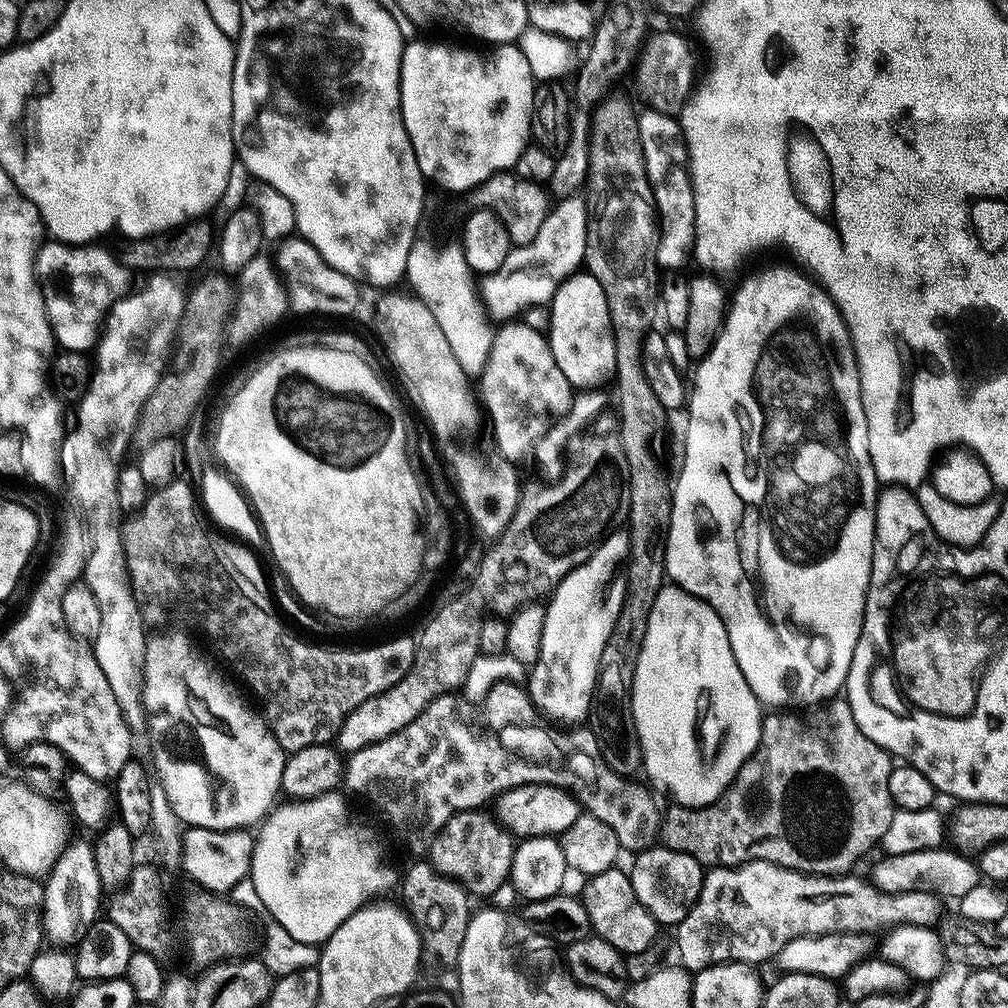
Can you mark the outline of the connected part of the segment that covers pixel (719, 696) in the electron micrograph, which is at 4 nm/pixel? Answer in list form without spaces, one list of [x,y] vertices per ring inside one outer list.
[[[665,583],[661,592],[654,598],[654,606],[650,610],[648,632],[640,647],[640,654],[636,659],[636,669],[632,679],[632,724],[636,727],[636,737],[640,743],[643,775],[648,775],[664,792],[669,792],[673,801],[687,808],[704,808],[713,804],[732,784],[736,777],[736,769],[741,768],[754,754],[760,744],[760,726],[762,723],[762,705],[760,699],[750,690],[746,678],[742,678],[742,670],[738,670],[738,662],[734,662],[734,652],[730,650],[730,638],[726,634],[726,626],[722,618],[706,602],[702,602],[689,592],[682,591],[674,584]]]

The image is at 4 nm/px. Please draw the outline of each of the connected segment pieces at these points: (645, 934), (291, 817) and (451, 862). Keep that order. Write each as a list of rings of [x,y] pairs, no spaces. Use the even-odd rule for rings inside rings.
[[[617,866],[610,870],[602,870],[602,874],[587,877],[582,893],[586,906],[586,914],[590,914],[590,926],[593,933],[600,936],[610,946],[628,956],[638,956],[647,953],[648,947],[656,940],[658,925],[652,915],[638,902],[638,894],[634,894],[632,877],[623,867]]]
[[[333,790],[309,800],[277,803],[254,832],[250,884],[252,880],[261,906],[280,923],[290,939],[300,944],[323,945],[350,914],[364,907],[369,898],[379,897],[376,896],[379,892],[386,891],[398,880],[398,872],[384,861],[384,848],[375,830],[355,820],[338,793]]]
[[[488,810],[454,813],[430,845],[430,863],[452,880],[457,880],[465,892],[476,896],[492,896],[512,875],[512,855],[516,853],[514,837]]]

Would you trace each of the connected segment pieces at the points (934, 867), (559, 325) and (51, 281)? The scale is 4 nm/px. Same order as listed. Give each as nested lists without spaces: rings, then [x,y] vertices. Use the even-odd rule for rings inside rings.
[[[947,847],[927,848],[918,850],[914,854],[885,855],[872,868],[870,879],[876,887],[887,892],[913,892],[922,890],[934,895],[947,898],[958,898],[969,890],[974,890],[982,882],[980,869],[975,859],[961,854],[959,851],[947,852]]]
[[[577,270],[558,286],[550,301],[550,311],[552,317],[546,333],[548,345],[552,347],[558,370],[566,374],[573,389],[588,390],[599,385],[596,384],[599,380],[607,376],[609,379],[616,370],[614,334],[606,294],[602,286],[598,286],[598,278],[586,270]]]
[[[49,239],[41,243],[36,252],[36,282],[40,285],[40,293],[44,296],[44,313],[52,327],[55,343],[63,351],[87,353],[95,345],[102,325],[121,296],[129,291],[129,269],[120,263],[115,255],[112,256],[104,248],[96,248],[95,243],[90,244],[61,244],[59,240]]]

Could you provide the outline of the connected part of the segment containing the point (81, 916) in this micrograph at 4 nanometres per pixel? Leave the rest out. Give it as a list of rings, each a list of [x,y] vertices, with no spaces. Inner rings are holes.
[[[73,839],[65,845],[52,871],[46,876],[43,919],[45,937],[53,943],[66,946],[71,940],[72,943],[77,941],[101,915],[100,892],[102,885],[98,878],[98,866],[94,866],[92,844]]]

